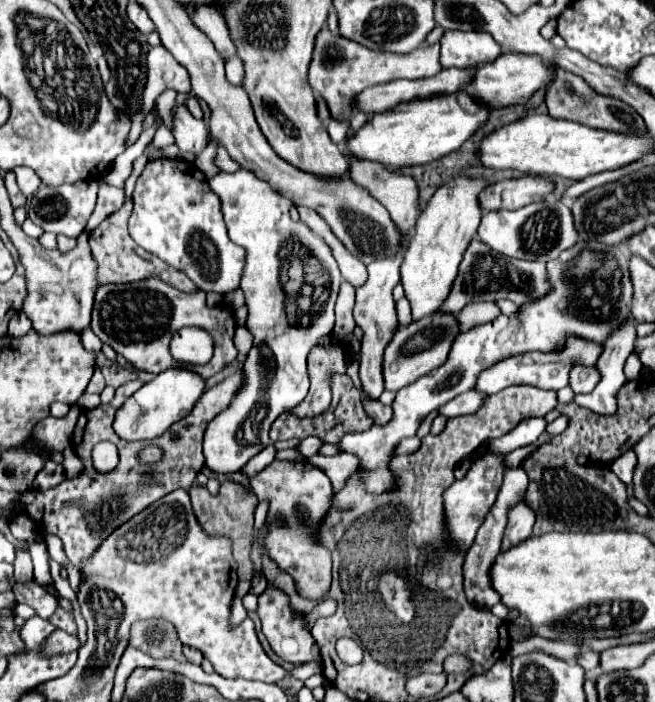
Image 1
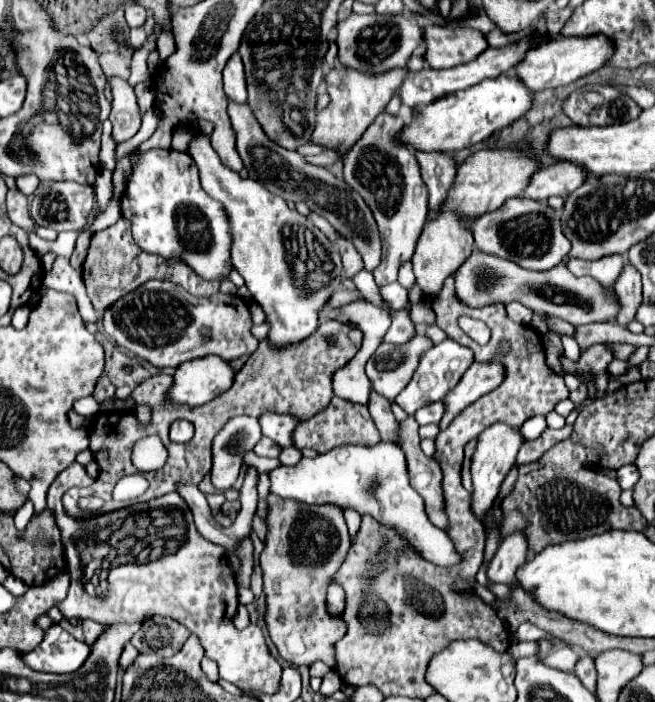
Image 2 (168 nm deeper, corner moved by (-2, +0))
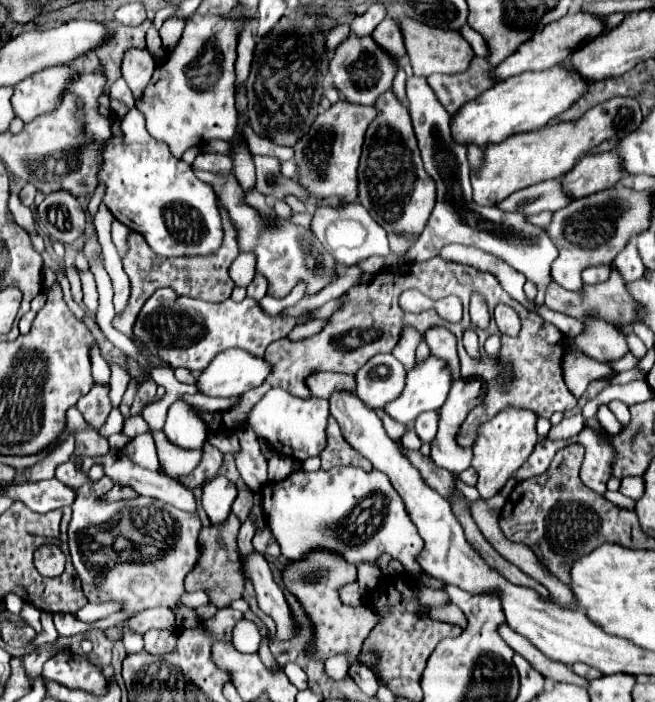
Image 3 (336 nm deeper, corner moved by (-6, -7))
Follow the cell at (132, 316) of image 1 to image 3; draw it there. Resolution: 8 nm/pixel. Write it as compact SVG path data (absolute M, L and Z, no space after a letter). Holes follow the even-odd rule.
M158 289L142 307L136 323L134 335L142 339L148 351L162 361L176 367L186 367L190 371L202 371L208 367L212 357L230 347L240 347L256 357L264 357L266 347L286 337L294 327L296 317L270 317L258 301L246 297L242 303L226 299L222 303L206 303L192 297L176 295L172 289Z

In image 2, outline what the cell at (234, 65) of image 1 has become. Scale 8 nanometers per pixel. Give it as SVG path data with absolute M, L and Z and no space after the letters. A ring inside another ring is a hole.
M238 52L228 60L228 64L222 72L222 79L223 89L228 98L232 98L234 102L246 102L245 72L244 66L242 66L242 58L240 58Z

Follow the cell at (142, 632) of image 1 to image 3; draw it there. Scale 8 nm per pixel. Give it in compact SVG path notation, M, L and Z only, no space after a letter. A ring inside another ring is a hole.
M150 629L150 631L146 631L146 633L144 633L146 651L150 651L152 655L164 655L164 653L172 651L172 649L174 649L174 641L176 641L174 631Z

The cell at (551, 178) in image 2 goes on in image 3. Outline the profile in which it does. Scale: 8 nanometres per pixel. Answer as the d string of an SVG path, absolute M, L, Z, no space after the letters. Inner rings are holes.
M616 151L586 155L564 175L564 191L580 199L618 185L622 177L624 169Z

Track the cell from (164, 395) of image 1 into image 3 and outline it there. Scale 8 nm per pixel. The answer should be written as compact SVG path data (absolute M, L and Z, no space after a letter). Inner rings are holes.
M228 349L212 359L198 377L198 387L210 397L242 395L270 375L272 367L262 357L254 357L244 349Z

